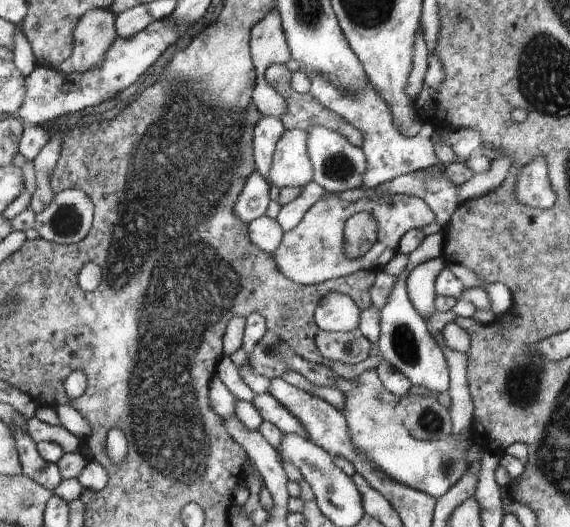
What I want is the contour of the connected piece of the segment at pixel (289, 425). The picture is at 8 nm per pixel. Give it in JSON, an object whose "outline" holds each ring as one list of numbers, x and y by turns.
{"outline":[[270,393,255,395,252,403,262,416,263,421,276,425,284,434,298,435,303,439,310,440,302,423,280,401,277,401]]}

